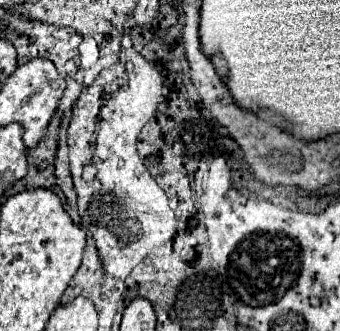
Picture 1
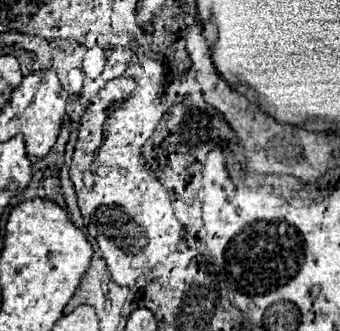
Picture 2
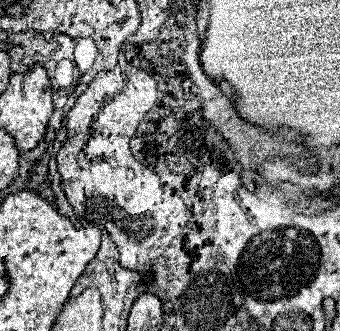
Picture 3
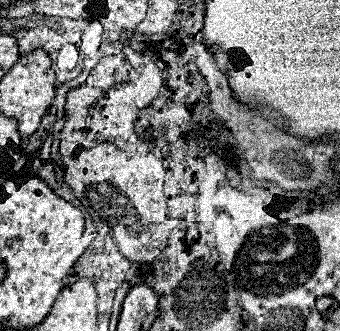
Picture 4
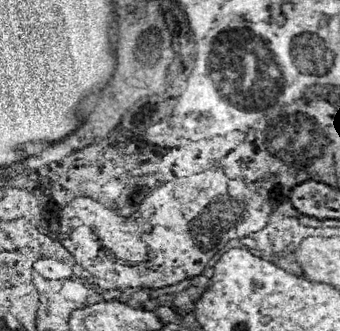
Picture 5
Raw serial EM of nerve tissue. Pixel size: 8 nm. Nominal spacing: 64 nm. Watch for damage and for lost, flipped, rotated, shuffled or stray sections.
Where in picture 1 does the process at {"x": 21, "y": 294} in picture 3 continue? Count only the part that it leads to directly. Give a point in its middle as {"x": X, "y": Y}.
{"x": 39, "y": 250}

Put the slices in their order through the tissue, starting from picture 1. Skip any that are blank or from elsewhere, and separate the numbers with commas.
1, 2, 3, 4, 5

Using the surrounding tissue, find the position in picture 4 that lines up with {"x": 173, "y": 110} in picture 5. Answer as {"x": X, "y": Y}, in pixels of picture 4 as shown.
{"x": 233, "y": 183}

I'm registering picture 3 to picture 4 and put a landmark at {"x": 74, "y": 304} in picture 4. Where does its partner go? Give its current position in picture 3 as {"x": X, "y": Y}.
{"x": 80, "y": 315}

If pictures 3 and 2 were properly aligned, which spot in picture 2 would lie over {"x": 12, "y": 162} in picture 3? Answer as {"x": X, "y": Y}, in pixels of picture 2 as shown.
{"x": 24, "y": 170}

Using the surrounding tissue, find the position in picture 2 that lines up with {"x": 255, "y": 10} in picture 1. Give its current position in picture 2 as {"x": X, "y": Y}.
{"x": 252, "y": 0}

